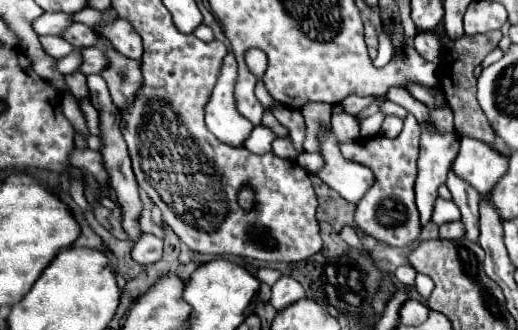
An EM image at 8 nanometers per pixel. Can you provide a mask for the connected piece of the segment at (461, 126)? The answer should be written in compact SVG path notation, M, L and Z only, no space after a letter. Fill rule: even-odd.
M433 28L431 32L437 32L439 34L439 40L445 48L445 56L439 64L439 88L443 90L445 94L445 100L447 104L451 106L453 114L455 114L455 132L459 136L469 136L469 138L477 138L477 140L483 140L487 144L493 144L495 142L495 132L493 128L489 126L479 102L477 102L477 80L473 78L473 70L475 66L481 64L481 60L499 44L501 40L501 32L499 30L493 30L493 32L485 32L485 34L463 34L461 38L457 40L451 40L447 36L445 30L441 28Z

